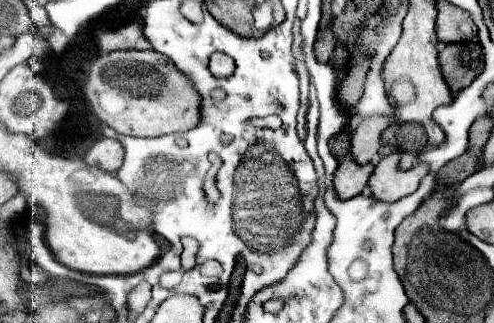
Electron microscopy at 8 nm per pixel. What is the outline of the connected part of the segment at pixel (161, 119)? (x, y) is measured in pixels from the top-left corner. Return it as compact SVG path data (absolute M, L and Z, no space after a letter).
M113 51L101 55L101 61L95 61L89 71L85 97L95 115L123 135L159 137L189 131L201 121L199 93L193 89L191 79L157 51Z

